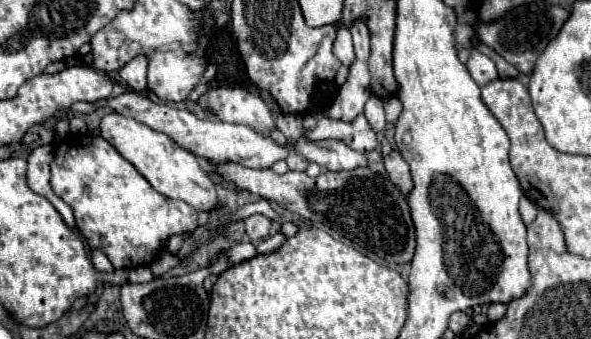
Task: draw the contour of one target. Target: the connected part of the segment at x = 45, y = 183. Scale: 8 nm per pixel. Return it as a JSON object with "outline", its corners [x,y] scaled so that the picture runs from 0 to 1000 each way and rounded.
{"outline":[[[63,431],[52,442],[49,466],[46,466],[46,543],[56,566],[76,578],[107,637],[110,661],[117,661],[117,673],[127,673],[127,649],[124,649],[124,625],[120,614],[100,584],[93,578],[93,566],[86,560],[83,543],[83,484],[90,478],[90,431]]]}

